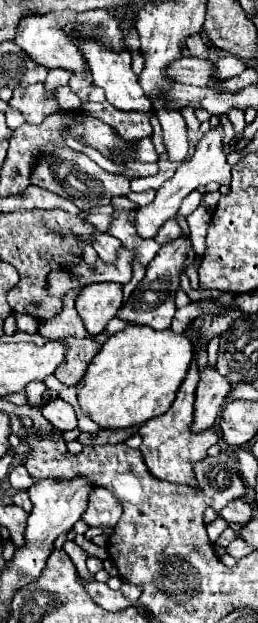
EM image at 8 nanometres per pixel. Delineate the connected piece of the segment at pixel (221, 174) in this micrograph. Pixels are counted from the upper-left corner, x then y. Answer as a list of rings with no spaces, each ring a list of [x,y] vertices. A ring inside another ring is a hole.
[[[222,126],[210,130],[210,132],[198,142],[194,156],[192,156],[188,162],[182,162],[182,164],[178,166],[176,174],[160,186],[160,190],[156,192],[156,198],[154,198],[152,204],[138,208],[136,218],[134,218],[138,236],[140,236],[140,238],[154,238],[154,236],[158,234],[160,226],[162,226],[166,220],[170,220],[170,218],[176,216],[182,200],[184,200],[192,190],[200,190],[202,186],[208,186],[208,184],[212,184],[212,182],[216,182],[216,184],[230,184],[230,166],[228,166],[228,162],[226,162],[226,154],[222,152]]]

